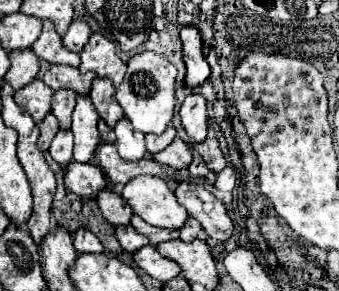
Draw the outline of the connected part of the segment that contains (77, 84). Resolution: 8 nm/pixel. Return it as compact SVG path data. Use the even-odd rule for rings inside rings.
M51 66L45 76L43 82L53 88L53 90L63 90L69 88L79 96L87 96L91 90L91 82L93 82L95 74L87 72L85 76L81 76L81 72L77 68L69 68L69 66Z

